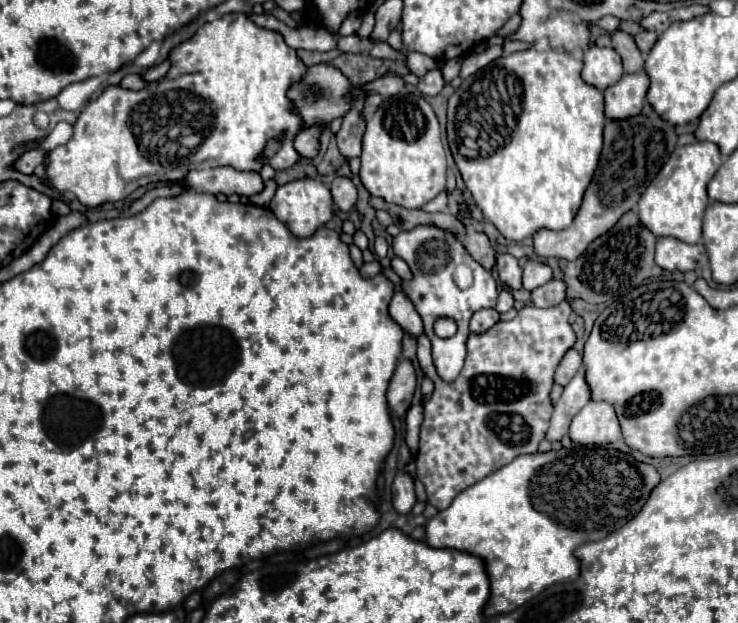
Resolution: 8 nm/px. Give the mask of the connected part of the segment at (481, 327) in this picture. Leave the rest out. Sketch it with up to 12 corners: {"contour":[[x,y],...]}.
{"contour":[[480,309],[469,323],[471,333],[484,333],[500,319],[496,309]]}

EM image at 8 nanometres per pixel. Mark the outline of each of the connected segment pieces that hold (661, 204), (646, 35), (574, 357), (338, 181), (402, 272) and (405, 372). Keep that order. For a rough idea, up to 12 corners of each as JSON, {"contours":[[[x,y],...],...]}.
{"contours":[[[718,145],[678,147],[638,215],[656,237],[702,239]],[[652,31],[636,33],[636,45],[646,55],[658,35]],[[570,349],[560,361],[554,381],[568,385],[582,367],[582,355]],[[336,175],[330,183],[334,203],[350,211],[356,187],[348,177]],[[400,257],[392,259],[392,269],[404,279],[410,281],[412,273],[406,261]],[[402,359],[388,387],[390,411],[404,417],[416,391],[412,361]]]}

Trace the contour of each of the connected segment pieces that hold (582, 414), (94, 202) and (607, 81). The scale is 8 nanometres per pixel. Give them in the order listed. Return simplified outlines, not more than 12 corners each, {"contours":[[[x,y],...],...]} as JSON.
{"contours":[[[586,403],[570,425],[578,445],[622,437],[614,407]],[[204,23],[140,91],[106,87],[46,157],[86,207],[142,177],[300,159],[296,49]],[[612,47],[586,49],[582,79],[604,91],[624,75]]]}

